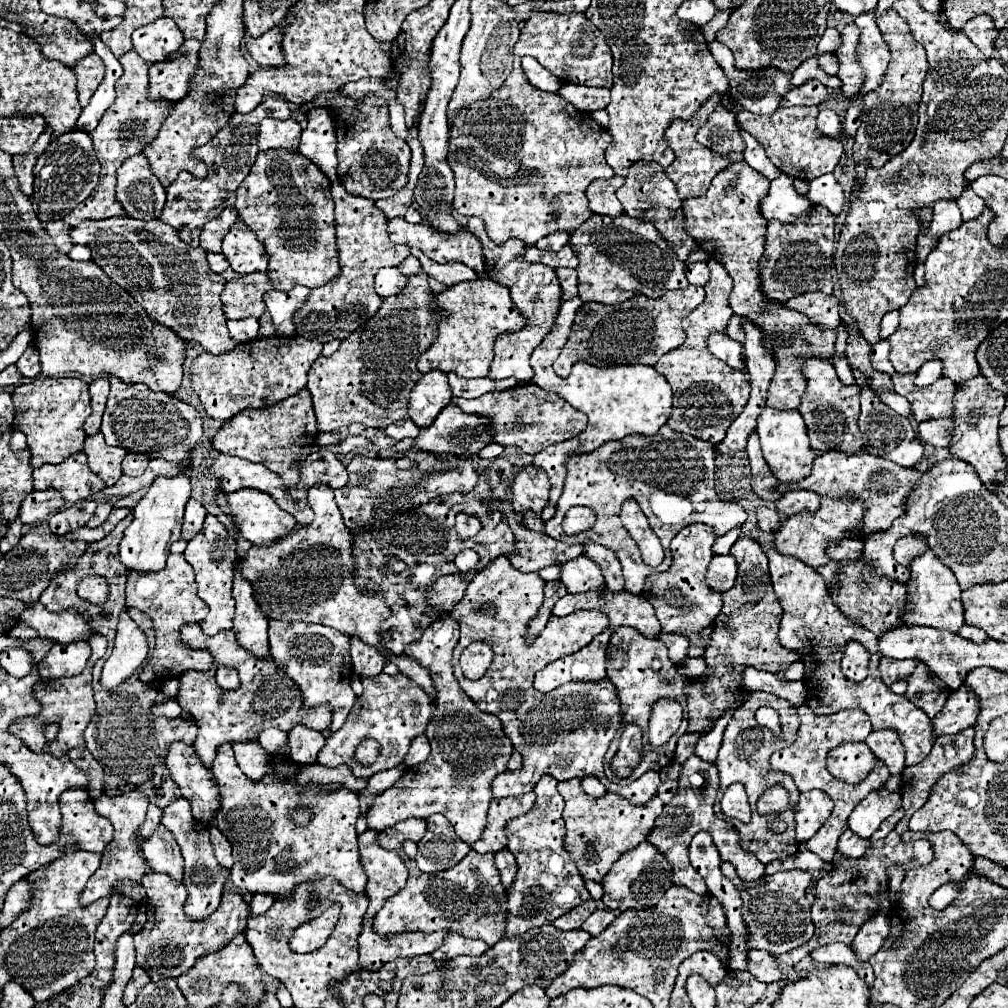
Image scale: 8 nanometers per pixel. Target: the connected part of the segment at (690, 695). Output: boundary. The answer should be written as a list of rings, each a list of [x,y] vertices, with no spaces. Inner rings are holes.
[[[741,536],[733,544],[731,554],[739,562],[737,582],[723,594],[723,610],[713,624],[713,640],[703,654],[707,670],[699,678],[691,680],[691,690],[685,690],[689,732],[709,732],[713,728],[713,720],[719,718],[723,710],[735,702],[737,694],[743,692],[739,674],[745,666],[777,672],[787,670],[801,656],[797,650],[789,650],[777,640],[781,606],[769,580],[767,556],[761,544],[755,538]]]

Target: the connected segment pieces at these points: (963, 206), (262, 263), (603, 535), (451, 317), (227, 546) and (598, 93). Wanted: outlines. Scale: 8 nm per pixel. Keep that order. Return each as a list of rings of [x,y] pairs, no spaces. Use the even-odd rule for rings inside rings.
[[[967,188],[967,190],[963,190],[963,194],[957,198],[957,206],[959,206],[961,214],[963,214],[963,222],[969,222],[969,220],[975,220],[975,218],[981,214],[985,202],[983,202],[983,198],[979,198],[971,188]]]
[[[239,220],[223,238],[223,256],[229,260],[231,268],[239,274],[249,274],[255,270],[267,270],[267,254],[263,244],[249,232],[249,228]]]
[[[663,426],[655,436],[631,434],[623,440],[613,440],[599,446],[587,454],[571,454],[567,462],[567,478],[563,486],[561,500],[557,504],[557,512],[551,520],[545,522],[545,532],[563,542],[579,542],[579,544],[603,544],[615,550],[621,558],[625,590],[631,594],[639,594],[643,590],[643,582],[655,570],[665,572],[671,566],[669,542],[673,536],[691,522],[703,522],[715,530],[717,536],[723,536],[727,530],[735,526],[735,506],[739,502],[721,500],[715,490],[715,448],[709,442],[703,442],[695,436],[681,434]],[[625,498],[635,498],[647,516],[651,528],[657,532],[663,548],[665,560],[657,568],[647,566],[641,560],[641,552],[629,532],[621,526],[619,510]],[[571,506],[589,506],[597,512],[597,522],[591,530],[567,536],[563,532],[563,516]]]
[[[481,272],[473,280],[465,280],[465,282],[453,284],[447,290],[435,294],[433,310],[439,310],[443,318],[439,318],[439,322],[437,322],[437,338],[431,342],[431,346],[417,360],[417,368],[423,374],[427,370],[441,370],[441,372],[455,372],[455,374],[459,374],[463,378],[485,376],[487,370],[489,370],[491,358],[493,358],[493,340],[495,340],[495,334],[515,332],[523,324],[521,314],[513,308],[513,302],[511,302],[507,286],[501,286],[501,284],[493,282],[485,272]]]
[[[207,514],[201,532],[197,532],[189,540],[187,550],[183,552],[185,560],[195,570],[195,580],[197,580],[197,586],[199,586],[199,596],[209,606],[209,614],[201,622],[201,630],[205,634],[209,634],[209,636],[213,636],[213,634],[217,634],[221,630],[229,630],[231,628],[231,622],[233,622],[235,600],[231,596],[231,588],[233,588],[235,562],[237,562],[237,550],[235,548],[237,548],[237,542],[235,542],[235,538],[229,536],[227,528],[217,520],[217,516]]]
[[[563,84],[559,88],[559,96],[567,102],[571,102],[581,112],[595,112],[603,110],[609,102],[609,90],[607,88],[589,88],[581,84]]]

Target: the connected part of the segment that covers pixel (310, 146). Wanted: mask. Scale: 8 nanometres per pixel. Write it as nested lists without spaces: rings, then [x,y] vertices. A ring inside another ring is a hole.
[[[313,106],[307,112],[307,128],[301,134],[299,152],[311,158],[329,180],[337,180],[337,136],[335,136],[335,120],[333,114],[321,106]]]

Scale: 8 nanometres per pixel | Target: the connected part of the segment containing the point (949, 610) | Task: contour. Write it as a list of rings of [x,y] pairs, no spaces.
[[[911,534],[913,538],[919,538],[921,542],[925,542],[925,552],[915,556],[909,564],[911,570],[911,578],[907,582],[907,610],[901,616],[901,620],[907,626],[931,626],[938,630],[949,630],[955,632],[963,626],[963,606],[961,606],[961,588],[959,582],[955,578],[955,574],[951,572],[951,568],[947,568],[931,550],[931,546],[927,544],[927,536],[925,534]]]

